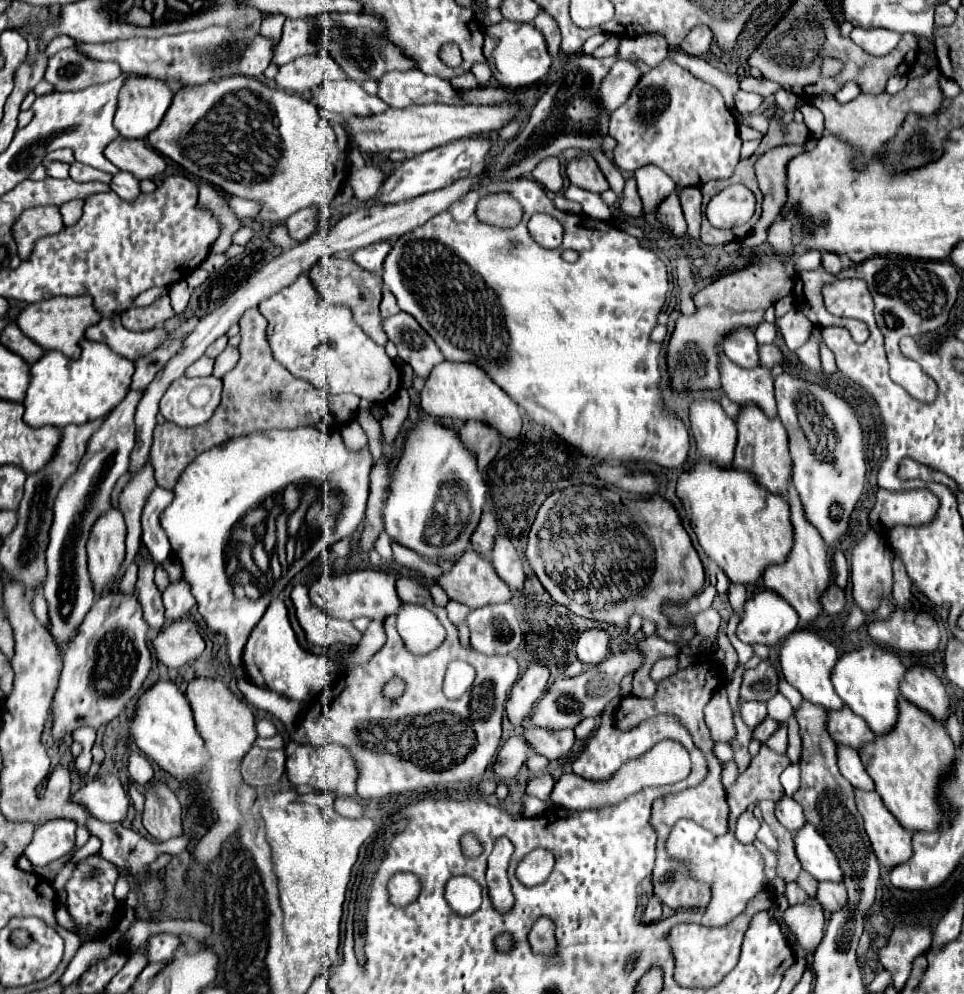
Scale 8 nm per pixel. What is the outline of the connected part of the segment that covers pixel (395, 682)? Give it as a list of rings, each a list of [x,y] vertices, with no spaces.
[[[400,678],[392,679],[384,688],[383,695],[388,699],[398,699],[405,691],[405,684]]]

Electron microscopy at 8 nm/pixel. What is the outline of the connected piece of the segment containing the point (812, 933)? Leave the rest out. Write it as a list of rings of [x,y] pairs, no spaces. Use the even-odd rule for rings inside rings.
[[[812,901],[808,905],[794,905],[788,907],[782,914],[783,924],[798,937],[800,947],[808,951],[808,955],[814,953],[816,945],[822,941],[824,935],[824,911],[818,901]]]

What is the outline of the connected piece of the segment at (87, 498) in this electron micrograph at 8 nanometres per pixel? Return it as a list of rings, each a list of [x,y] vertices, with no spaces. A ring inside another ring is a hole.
[[[128,391],[128,397],[124,397],[124,401],[104,421],[104,425],[92,435],[78,471],[66,481],[54,501],[56,523],[49,533],[46,551],[48,575],[44,581],[44,595],[50,605],[50,633],[56,641],[66,641],[94,603],[96,593],[92,591],[92,579],[88,577],[84,545],[96,517],[110,507],[110,493],[116,481],[128,469],[128,455],[134,447],[134,413],[142,395],[144,391]]]

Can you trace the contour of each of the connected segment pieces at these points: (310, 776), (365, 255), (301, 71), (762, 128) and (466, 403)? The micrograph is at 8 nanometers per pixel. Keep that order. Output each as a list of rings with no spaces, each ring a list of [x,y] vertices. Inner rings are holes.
[[[327,743],[321,748],[310,745],[298,745],[293,755],[292,751],[286,749],[285,754],[288,759],[285,762],[285,771],[288,773],[290,783],[294,785],[312,785],[318,792],[334,793],[334,795],[354,795],[356,793],[356,767],[348,755],[346,748]]]
[[[378,241],[378,243],[372,243],[372,245],[352,253],[352,259],[360,267],[364,267],[372,273],[380,273],[382,265],[384,265],[384,257],[388,257],[390,251],[392,251],[392,241]]]
[[[322,53],[322,55],[298,57],[282,65],[280,73],[276,75],[276,85],[288,91],[304,93],[326,79],[332,79],[332,81],[346,79],[346,75],[338,69],[338,65],[332,61],[328,53]]]
[[[752,113],[752,115],[746,115],[742,123],[756,129],[756,131],[760,131],[760,133],[766,133],[768,125],[770,125],[770,119],[764,113]]]
[[[442,361],[436,365],[420,393],[420,407],[424,413],[438,419],[484,421],[486,425],[496,427],[496,431],[502,435],[502,441],[516,441],[522,437],[520,407],[480,367],[472,363]]]

